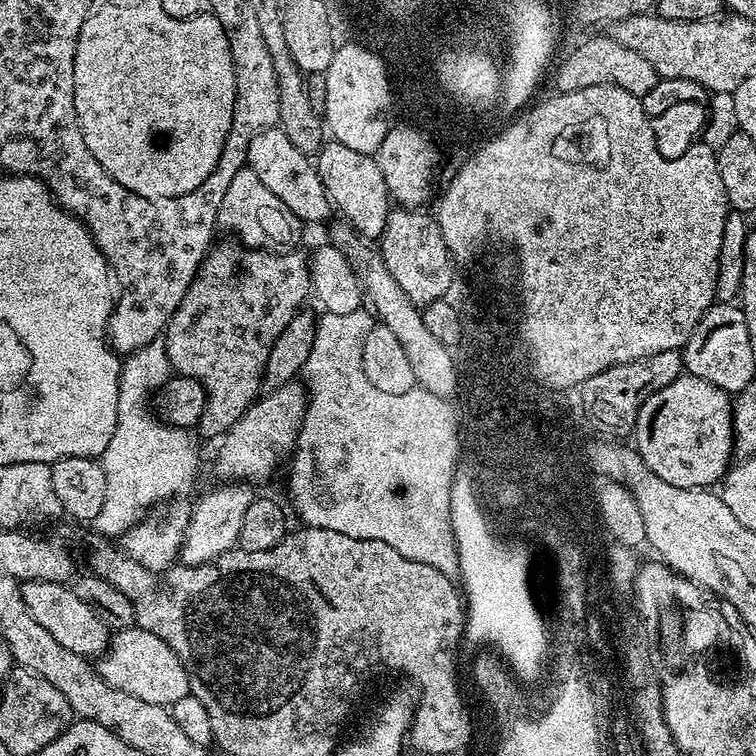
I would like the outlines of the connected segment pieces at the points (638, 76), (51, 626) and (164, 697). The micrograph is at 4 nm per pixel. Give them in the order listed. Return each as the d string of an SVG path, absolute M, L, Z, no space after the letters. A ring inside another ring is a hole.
M608 34L592 36L589 40L584 40L581 44L574 45L565 54L564 61L557 66L556 73L552 76L553 82L556 83L556 86L554 86L556 92L573 92L574 90L586 90L586 86L613 84L641 98L655 86L657 79L656 71L644 58L639 57L634 50L629 50L626 46L622 46L620 42L614 42L611 35Z
M26 580L20 584L20 593L22 602L26 602L26 610L30 610L30 614L34 614L36 621L46 626L46 630L54 634L55 640L62 642L62 646L66 646L66 650L74 650L74 654L85 658L96 658L109 647L108 625L103 624L99 614L90 606L86 606L86 602L82 602L82 598L78 598L78 594L74 594L71 587Z
M135 626L117 631L110 644L111 652L112 656L104 654L98 660L99 674L103 680L110 682L110 686L126 694L134 694L134 698L142 698L142 702L165 706L176 704L178 698L190 695L187 668L178 654L174 654L174 650L158 638L158 634Z

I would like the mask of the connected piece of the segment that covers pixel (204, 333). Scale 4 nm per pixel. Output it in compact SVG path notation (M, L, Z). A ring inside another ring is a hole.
M232 240L209 247L207 256L197 268L191 286L168 320L162 336L171 371L197 380L208 396L198 423L199 430L217 437L227 433L242 418L242 414L246 414L250 405L256 403L262 392L266 362L278 334L282 334L290 318L305 307L304 299L309 298L313 291L309 261L305 254L288 252L292 250L269 250L264 246L245 246Z

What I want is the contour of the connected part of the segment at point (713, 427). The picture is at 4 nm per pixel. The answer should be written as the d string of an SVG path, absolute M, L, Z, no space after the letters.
M681 374L670 386L662 386L658 394L650 394L636 415L634 429L634 451L640 455L642 462L662 482L670 482L670 486L679 488L708 488L719 481L730 467L734 456L732 439L732 406L734 400L729 393L718 386L706 382L697 376Z

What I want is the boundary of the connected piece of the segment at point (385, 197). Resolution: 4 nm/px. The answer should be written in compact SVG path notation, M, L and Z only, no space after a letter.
M337 142L323 145L322 151L315 157L316 171L328 191L329 201L341 212L343 219L352 225L357 237L364 236L368 242L379 241L386 230L386 218L390 211L390 197L375 155L358 153Z

